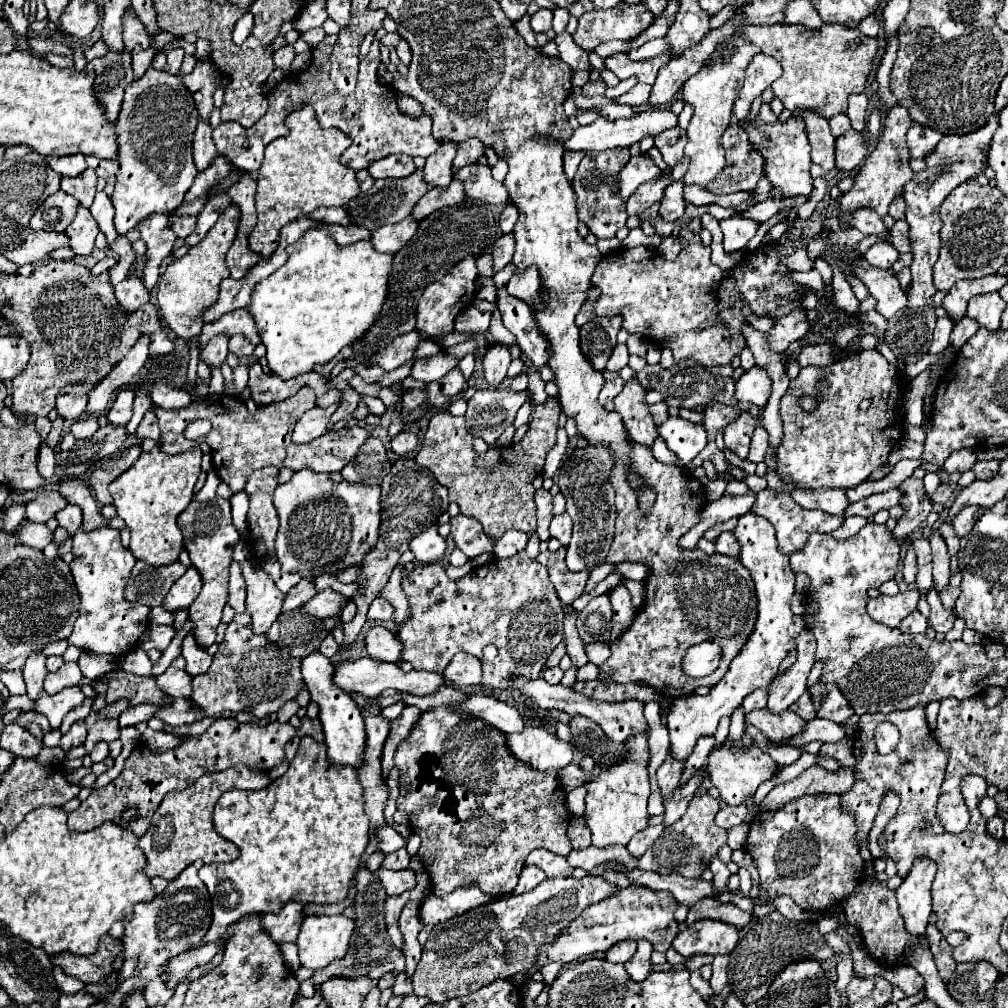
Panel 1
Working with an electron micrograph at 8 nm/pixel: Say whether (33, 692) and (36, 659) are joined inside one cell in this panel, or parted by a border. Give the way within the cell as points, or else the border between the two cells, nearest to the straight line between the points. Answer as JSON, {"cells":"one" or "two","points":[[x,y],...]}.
{"cells":"one","points":[[35,676]]}

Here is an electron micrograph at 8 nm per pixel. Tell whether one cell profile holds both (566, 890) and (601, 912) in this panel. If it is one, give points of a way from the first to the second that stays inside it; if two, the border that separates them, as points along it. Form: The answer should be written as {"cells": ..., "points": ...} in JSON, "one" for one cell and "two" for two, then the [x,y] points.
{"cells":"two","points":[[563,935],[563,932],[567,930],[570,923],[575,921],[586,907],[610,898],[610,895],[613,895],[617,888]]}

